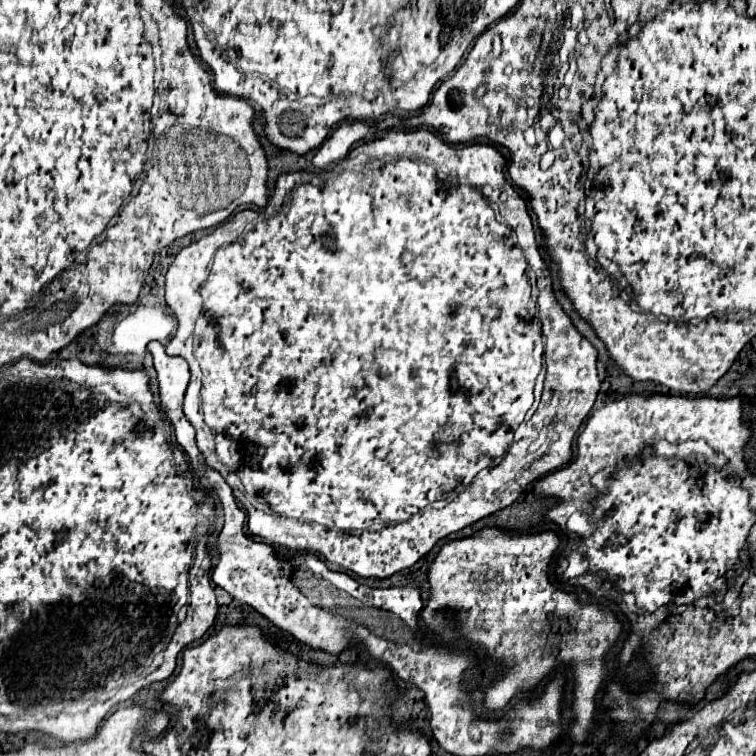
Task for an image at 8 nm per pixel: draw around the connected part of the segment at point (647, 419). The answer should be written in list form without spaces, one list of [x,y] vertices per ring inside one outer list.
[[[654,395],[654,397],[626,397],[614,401],[602,409],[598,409],[586,423],[584,431],[578,435],[578,451],[576,457],[564,465],[562,469],[546,475],[534,487],[534,493],[540,497],[560,497],[562,501],[548,511],[548,519],[556,521],[561,531],[566,530],[568,517],[576,511],[588,513],[592,507],[592,495],[596,495],[596,487],[592,485],[592,477],[598,471],[608,469],[608,473],[620,467],[620,461],[630,461],[643,451],[652,451],[650,441],[666,440],[680,444],[688,440],[704,439],[716,455],[724,455],[728,459],[726,469],[734,477],[742,479],[747,470],[742,449],[748,441],[750,431],[742,423],[740,399],[712,399],[712,397],[686,397],[686,395]]]

